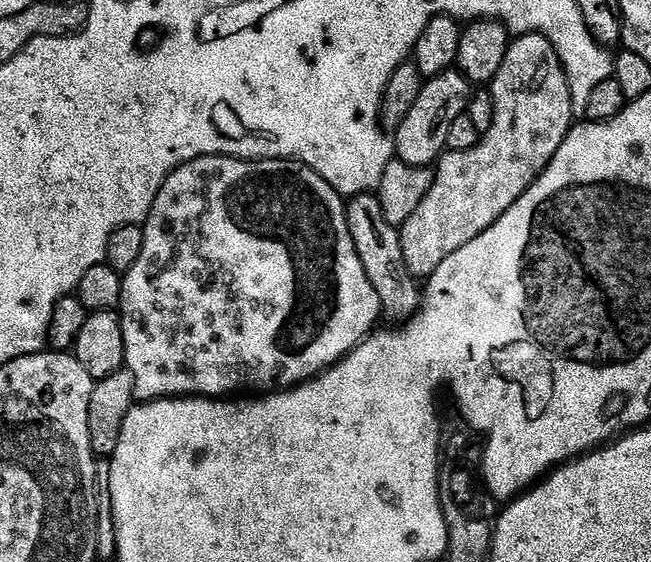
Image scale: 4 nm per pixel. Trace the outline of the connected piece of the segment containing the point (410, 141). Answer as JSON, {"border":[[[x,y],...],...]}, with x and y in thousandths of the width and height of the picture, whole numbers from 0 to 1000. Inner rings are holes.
{"border":[[[690,125],[676,135],[662,137],[647,155],[642,174],[636,189],[630,189],[624,210],[618,210],[618,217],[605,231],[607,283],[637,299],[668,294],[684,269],[685,231],[691,231],[691,217],[697,217],[700,206],[714,205],[720,185],[722,151],[705,128]]]}

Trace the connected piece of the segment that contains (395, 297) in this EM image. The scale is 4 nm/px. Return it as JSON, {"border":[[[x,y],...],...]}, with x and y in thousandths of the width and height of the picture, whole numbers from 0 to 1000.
{"border":[[[558,347],[539,351],[533,358],[535,420],[541,425],[541,441],[547,447],[548,459],[553,461],[553,477],[559,482],[555,484],[558,496],[565,498],[575,516],[588,568],[602,569],[596,573],[614,573],[634,560],[648,532],[648,520],[616,464],[614,418],[610,407],[585,391],[568,356],[565,365],[565,356],[567,351]]]}

